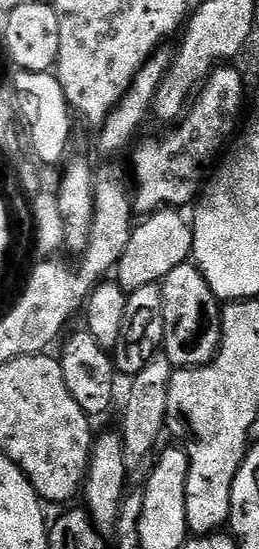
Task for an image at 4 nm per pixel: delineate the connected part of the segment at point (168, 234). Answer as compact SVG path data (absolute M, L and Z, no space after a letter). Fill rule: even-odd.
M176 208L156 210L133 225L130 244L126 244L126 252L122 252L114 271L114 280L122 289L131 292L157 285L170 276L178 264L192 258L192 227L189 219L180 214L183 213Z

